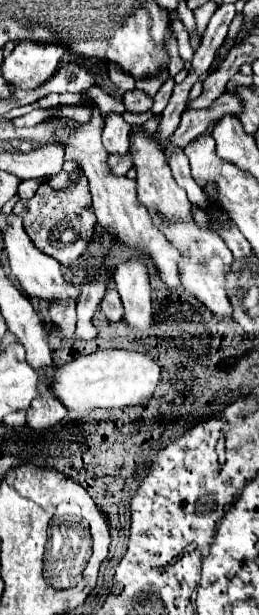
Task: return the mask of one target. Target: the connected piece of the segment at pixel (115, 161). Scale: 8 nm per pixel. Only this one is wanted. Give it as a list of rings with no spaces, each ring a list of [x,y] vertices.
[[[130,153],[126,157],[110,155],[108,157],[108,165],[110,165],[110,169],[112,169],[114,175],[126,175],[128,169],[132,169],[132,157],[130,157]]]

